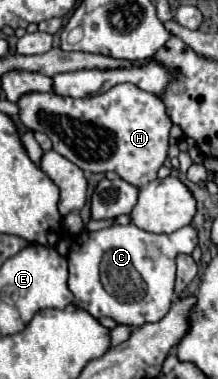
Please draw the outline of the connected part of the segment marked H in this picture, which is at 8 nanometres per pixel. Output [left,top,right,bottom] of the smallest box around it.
[19,84,169,188]

